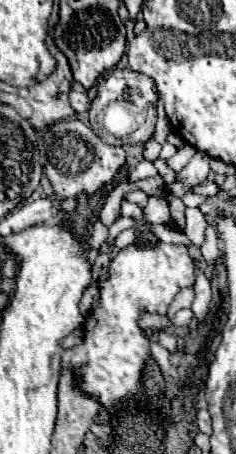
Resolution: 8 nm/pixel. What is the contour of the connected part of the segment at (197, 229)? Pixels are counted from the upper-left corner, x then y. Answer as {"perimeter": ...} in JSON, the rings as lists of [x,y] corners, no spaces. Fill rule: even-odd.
{"perimeter":[[[188,208],[186,210],[186,230],[184,234],[190,238],[190,242],[194,246],[200,246],[206,238],[204,238],[204,230],[206,230],[206,216],[198,210],[198,208]]]}

